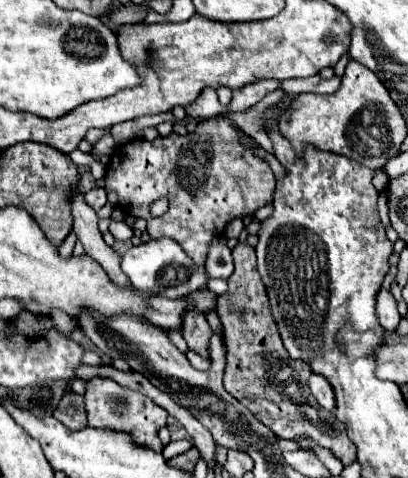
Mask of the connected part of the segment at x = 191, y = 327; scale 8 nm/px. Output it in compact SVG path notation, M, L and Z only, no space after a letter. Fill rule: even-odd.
M192 311L184 317L184 327L182 327L182 337L186 339L188 347L202 355L204 359L210 359L208 355L208 341L210 341L210 335L212 335L212 329L208 325L208 321L204 319L202 313L198 311Z

